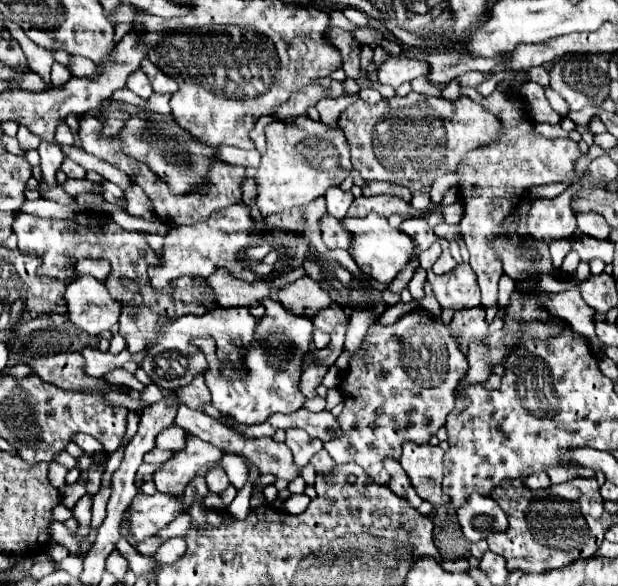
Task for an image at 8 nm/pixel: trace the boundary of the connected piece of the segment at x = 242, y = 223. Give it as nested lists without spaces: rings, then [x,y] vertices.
[[[246,205],[226,207],[212,219],[204,223],[194,225],[170,225],[164,247],[160,251],[160,265],[154,265],[148,269],[150,287],[162,289],[168,285],[168,281],[188,275],[188,277],[206,277],[208,273],[214,273],[218,267],[226,267],[228,261],[236,259],[236,255],[248,247],[248,239],[252,233],[248,233],[248,227],[252,225],[250,211]]]

